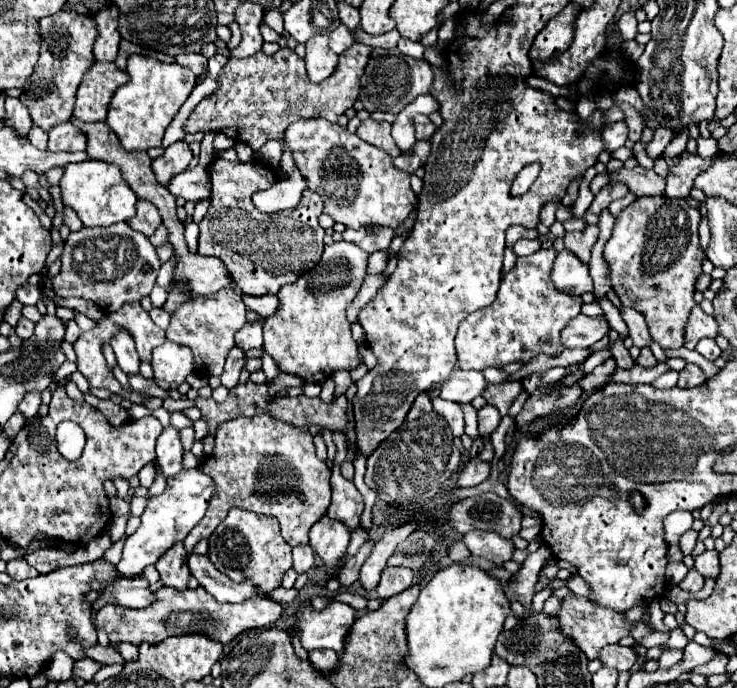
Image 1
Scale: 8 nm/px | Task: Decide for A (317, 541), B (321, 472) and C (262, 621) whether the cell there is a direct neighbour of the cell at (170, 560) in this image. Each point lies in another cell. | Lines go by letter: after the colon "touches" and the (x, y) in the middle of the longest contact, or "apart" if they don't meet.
A: apart
B: touches (185, 548)
C: touches (175, 587)

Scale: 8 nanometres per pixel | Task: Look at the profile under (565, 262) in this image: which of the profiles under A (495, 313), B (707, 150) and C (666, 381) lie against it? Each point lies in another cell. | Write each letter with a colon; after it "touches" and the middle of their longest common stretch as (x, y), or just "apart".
A: touches (553, 284)
B: apart
C: apart

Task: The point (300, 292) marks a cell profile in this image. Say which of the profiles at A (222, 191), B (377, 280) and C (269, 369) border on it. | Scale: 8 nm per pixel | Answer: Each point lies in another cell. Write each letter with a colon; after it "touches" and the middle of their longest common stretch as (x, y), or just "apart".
A: touches (303, 272)
B: touches (354, 299)
C: touches (273, 360)

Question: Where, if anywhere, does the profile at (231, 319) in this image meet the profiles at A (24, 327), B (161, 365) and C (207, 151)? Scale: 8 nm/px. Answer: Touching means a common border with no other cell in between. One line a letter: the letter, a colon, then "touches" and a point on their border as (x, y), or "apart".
A: apart
B: touches (185, 346)
C: apart

